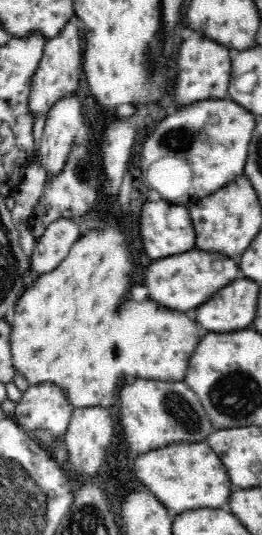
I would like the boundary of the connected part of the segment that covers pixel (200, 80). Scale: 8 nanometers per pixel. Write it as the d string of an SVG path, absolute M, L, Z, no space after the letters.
M192 31L178 51L178 69L176 69L176 85L174 85L176 91L174 95L178 103L188 105L202 99L210 100L210 97L214 100L229 99L232 69L230 49L226 49L226 45L210 39L201 31Z

